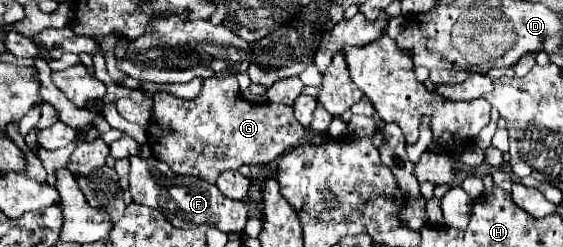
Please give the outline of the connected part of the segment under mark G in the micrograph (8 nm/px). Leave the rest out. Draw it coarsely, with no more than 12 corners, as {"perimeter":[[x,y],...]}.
{"perimeter":[[234,75],[196,99],[154,91],[148,145],[216,183],[306,139],[288,105],[240,97]]}

